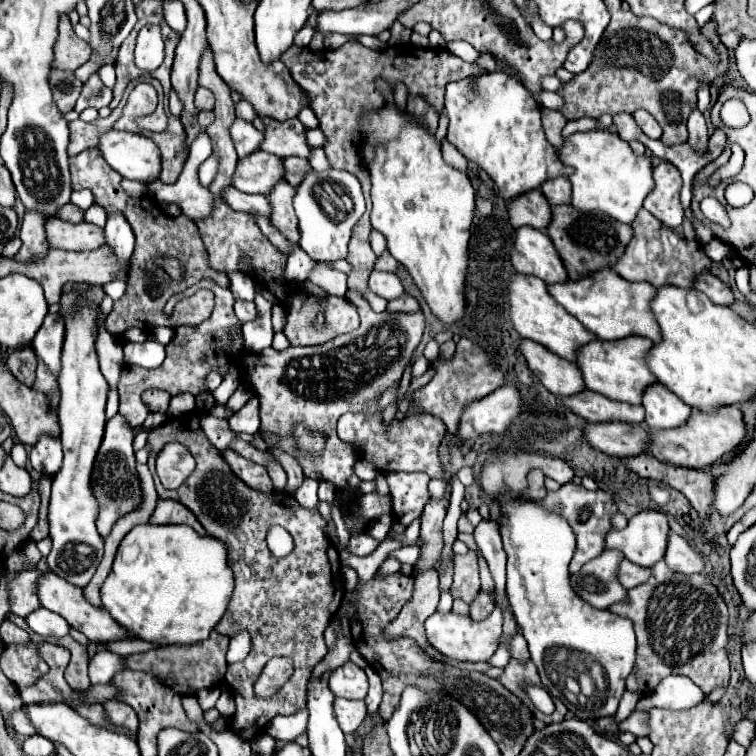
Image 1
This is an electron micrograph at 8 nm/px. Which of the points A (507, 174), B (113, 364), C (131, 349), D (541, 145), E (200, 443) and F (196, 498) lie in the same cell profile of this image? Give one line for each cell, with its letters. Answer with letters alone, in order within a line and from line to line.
A D
B
C
E F

